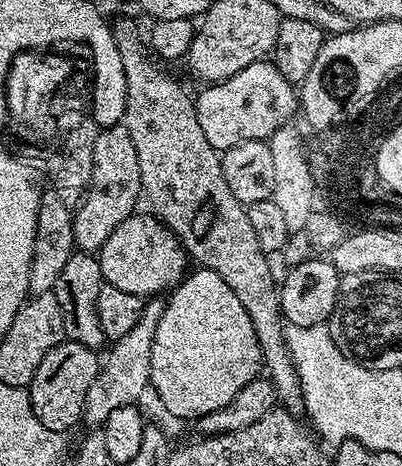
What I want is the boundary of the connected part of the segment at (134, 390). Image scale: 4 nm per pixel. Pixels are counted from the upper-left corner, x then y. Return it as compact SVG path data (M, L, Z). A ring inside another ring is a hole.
M153 298L142 307L139 322L131 326L128 334L123 338L112 341L108 345L109 353L103 356L103 363L95 374L95 382L87 389L87 402L83 402L82 417L89 426L101 426L111 413L119 410L119 406L137 404L145 388L150 387L149 375L151 374L151 346L155 342L155 330L159 326L159 318L165 309L165 300Z

